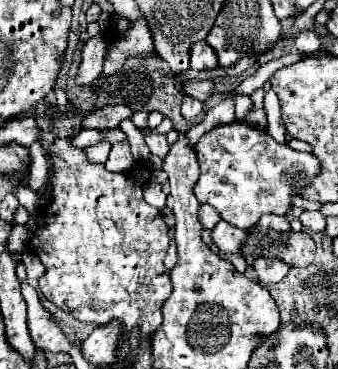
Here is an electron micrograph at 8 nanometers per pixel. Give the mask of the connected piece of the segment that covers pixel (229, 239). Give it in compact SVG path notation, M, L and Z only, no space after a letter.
M223 219L211 229L213 243L221 249L223 255L239 255L239 243L243 243L245 235L247 235L247 231L233 227L231 223L227 223Z

